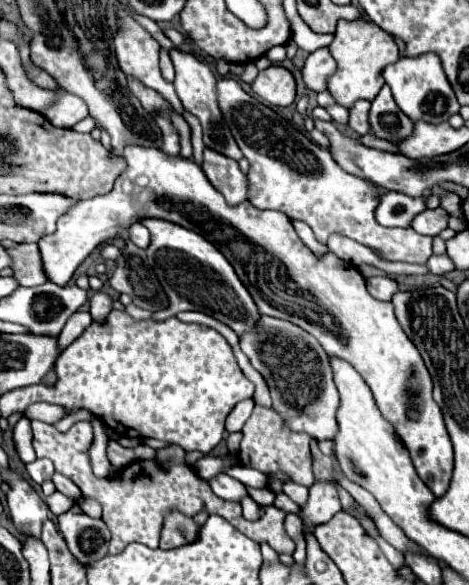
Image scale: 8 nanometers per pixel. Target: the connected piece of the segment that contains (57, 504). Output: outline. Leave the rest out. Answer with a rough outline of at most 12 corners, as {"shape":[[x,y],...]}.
{"shape":[[63,493],[45,497],[55,515],[61,515],[73,505],[73,499]]}

